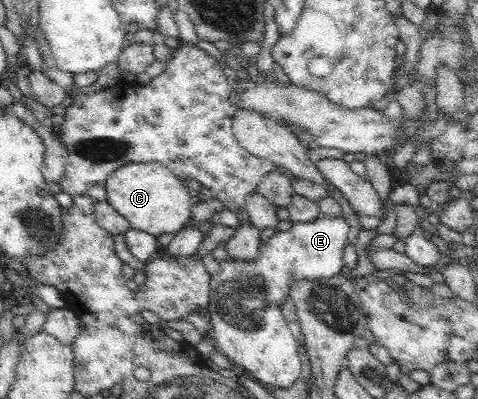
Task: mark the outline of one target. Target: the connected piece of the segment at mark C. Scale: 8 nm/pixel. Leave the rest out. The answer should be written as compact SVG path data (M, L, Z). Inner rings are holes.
M129 163L110 173L105 182L107 200L128 220L129 227L152 235L176 233L189 221L189 189L164 165Z

